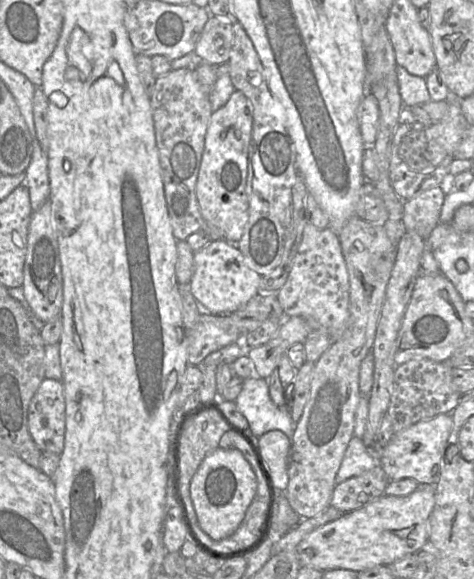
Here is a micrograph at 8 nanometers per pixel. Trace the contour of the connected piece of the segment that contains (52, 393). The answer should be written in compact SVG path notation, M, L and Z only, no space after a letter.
M45 378L31 398L28 429L42 452L61 454L65 443L65 396L62 380Z

